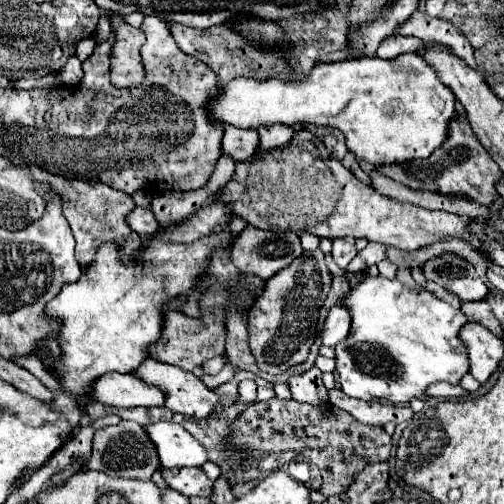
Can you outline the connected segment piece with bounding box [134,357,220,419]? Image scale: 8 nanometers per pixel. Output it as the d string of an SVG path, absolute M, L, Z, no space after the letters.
M148 357L136 371L134 371L136 377L140 377L142 381L150 383L150 385L156 385L160 387L164 393L166 393L166 407L174 413L182 413L182 415L188 415L188 417L194 417L194 419L208 419L210 415L216 413L216 407L220 405L220 397L208 389L194 373L190 371L184 371L184 369L176 369L174 365L164 365L164 363L158 363L154 361L152 357Z

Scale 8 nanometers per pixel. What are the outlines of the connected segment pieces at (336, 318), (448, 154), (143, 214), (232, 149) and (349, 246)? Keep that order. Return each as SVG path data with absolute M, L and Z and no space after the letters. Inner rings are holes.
M334 305L330 309L330 315L324 323L324 331L322 331L322 345L334 347L336 343L344 341L344 337L350 333L350 319L348 317L348 309L344 309L344 305Z
M456 115L452 117L452 127L448 131L448 137L440 149L436 149L428 159L420 161L410 161L402 165L384 165L376 169L378 173L410 187L410 189L424 189L424 191L434 191L440 195L448 197L468 197L480 205L490 205L498 199L496 183L502 179L500 167L492 161L490 153L480 145L478 137L474 135L468 117Z
M134 207L132 213L128 213L128 227L136 231L142 237L148 237L158 231L158 221L154 219L154 213L146 207Z
M228 125L224 129L222 139L222 151L232 155L234 161L246 161L260 145L260 137L256 129L236 129Z
M342 237L342 239L334 239L332 245L332 259L334 263L346 273L348 263L356 257L356 247L354 247L354 239L352 237Z

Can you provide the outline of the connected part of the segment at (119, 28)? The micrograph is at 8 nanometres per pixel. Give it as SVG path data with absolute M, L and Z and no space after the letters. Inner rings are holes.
M120 15L112 17L116 29L116 43L112 47L112 85L134 87L144 79L144 67L140 59L140 47L144 43L142 29L130 27Z

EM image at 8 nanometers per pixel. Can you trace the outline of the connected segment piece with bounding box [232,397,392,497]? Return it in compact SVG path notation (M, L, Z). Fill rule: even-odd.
M268 399L268 401L260 401L260 403L252 403L246 407L246 411L240 415L238 421L234 421L234 431L236 435L232 437L234 445L242 445L250 449L250 455L260 457L262 453L282 453L282 451L294 451L296 455L304 457L306 461L312 461L318 465L318 469L322 471L322 485L320 485L320 493L330 497L330 495L338 495L342 491L346 491L350 487L350 483L354 481L354 473L362 471L364 465L368 463L378 463L378 461L388 461L390 457L390 449L392 449L392 439L390 435L382 429L382 427L370 427L364 425L360 421L356 421L350 413L344 413L336 407L312 407L308 403L296 403L294 399Z

